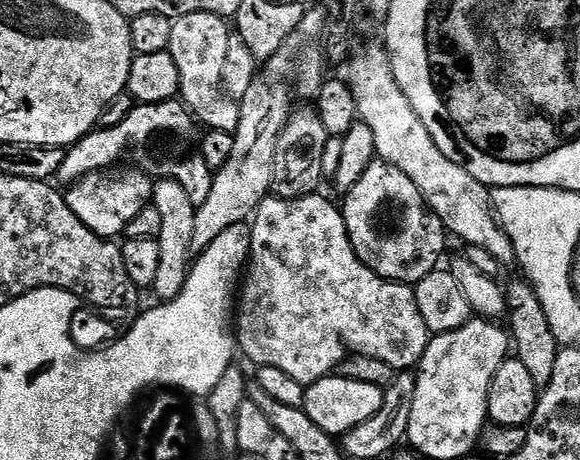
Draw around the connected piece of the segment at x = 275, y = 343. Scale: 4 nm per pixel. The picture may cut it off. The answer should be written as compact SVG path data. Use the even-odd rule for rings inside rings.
M270 194L253 213L249 263L235 304L235 344L240 355L242 352L257 366L275 366L306 386L340 369L350 353L379 358L395 370L416 369L431 333L423 326L413 288L384 280L357 257L347 234L344 211L321 195L284 200Z

